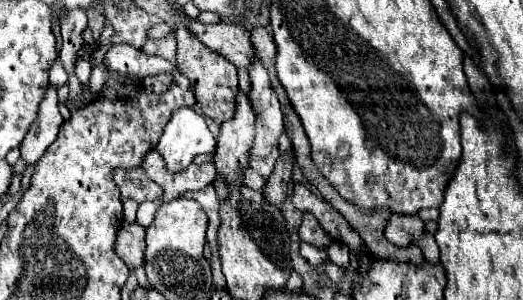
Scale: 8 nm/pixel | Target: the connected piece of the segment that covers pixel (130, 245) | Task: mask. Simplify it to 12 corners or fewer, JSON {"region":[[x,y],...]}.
{"region":[[138,223],[118,229],[116,251],[130,269],[144,265]]}

